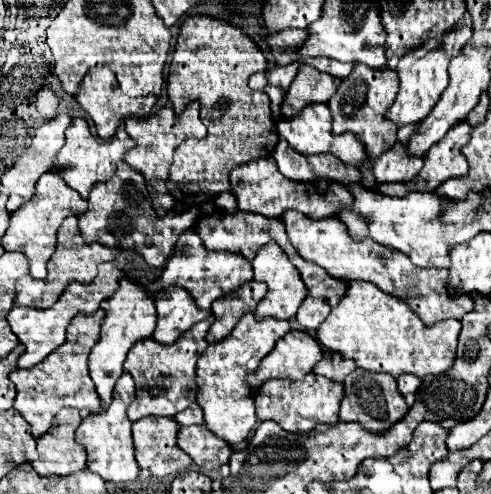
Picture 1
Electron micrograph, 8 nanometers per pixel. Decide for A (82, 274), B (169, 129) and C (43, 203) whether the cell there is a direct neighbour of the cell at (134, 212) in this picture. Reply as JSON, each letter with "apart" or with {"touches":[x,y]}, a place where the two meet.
{"A":{"touches":[94,241]},"B":{"touches":[136,170]},"C":{"touches":[85,210]}}

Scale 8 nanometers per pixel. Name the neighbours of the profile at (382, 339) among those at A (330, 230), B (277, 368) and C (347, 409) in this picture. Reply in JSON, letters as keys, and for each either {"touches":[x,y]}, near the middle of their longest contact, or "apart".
{"A":{"touches":[403,301]},"B":{"touches":[319,343]},"C":{"touches":[377,372]}}

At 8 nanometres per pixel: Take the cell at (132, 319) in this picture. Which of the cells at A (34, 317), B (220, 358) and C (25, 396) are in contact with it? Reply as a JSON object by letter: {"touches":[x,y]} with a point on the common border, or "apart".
{"A":{"touches":[114,291]},"B":"apart","C":{"touches":[88,359]}}

